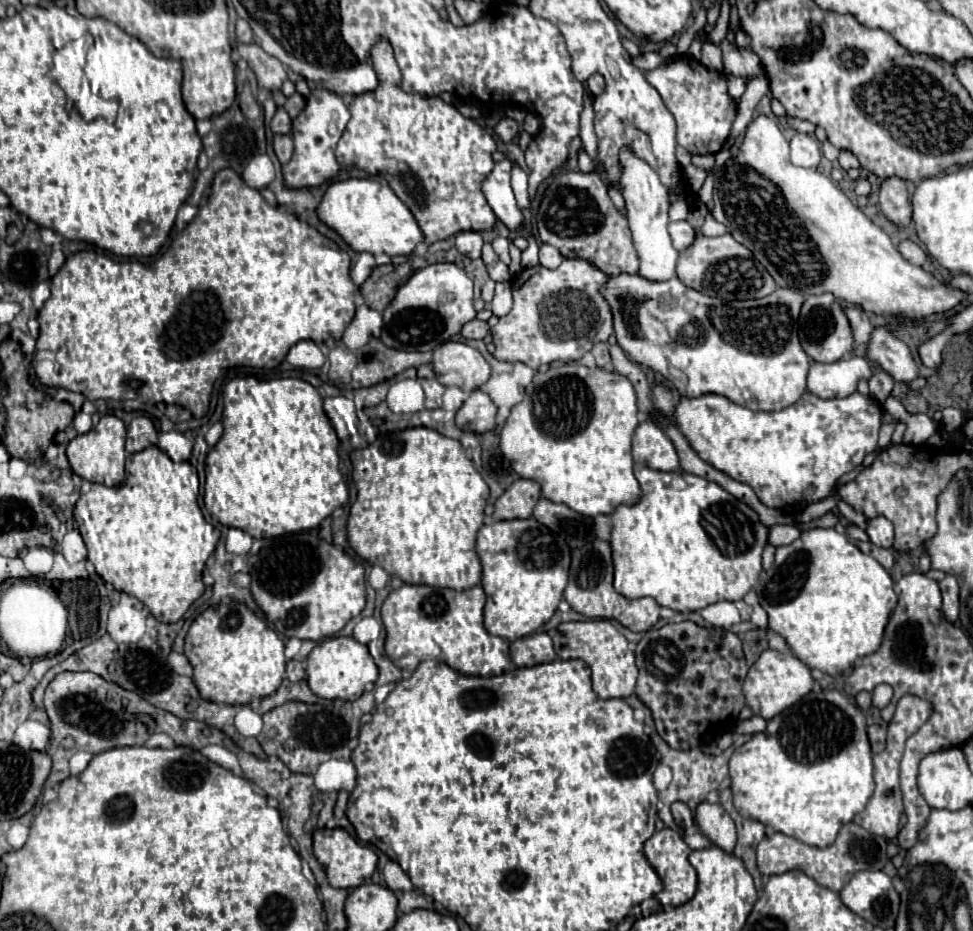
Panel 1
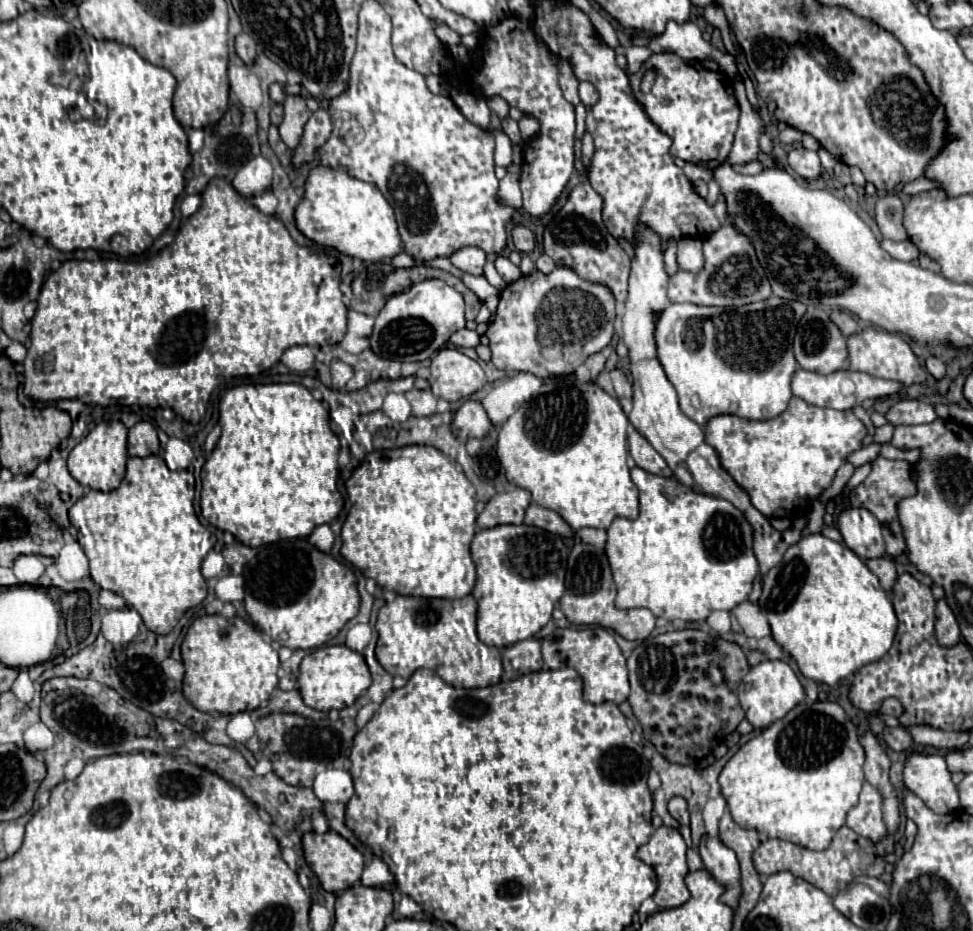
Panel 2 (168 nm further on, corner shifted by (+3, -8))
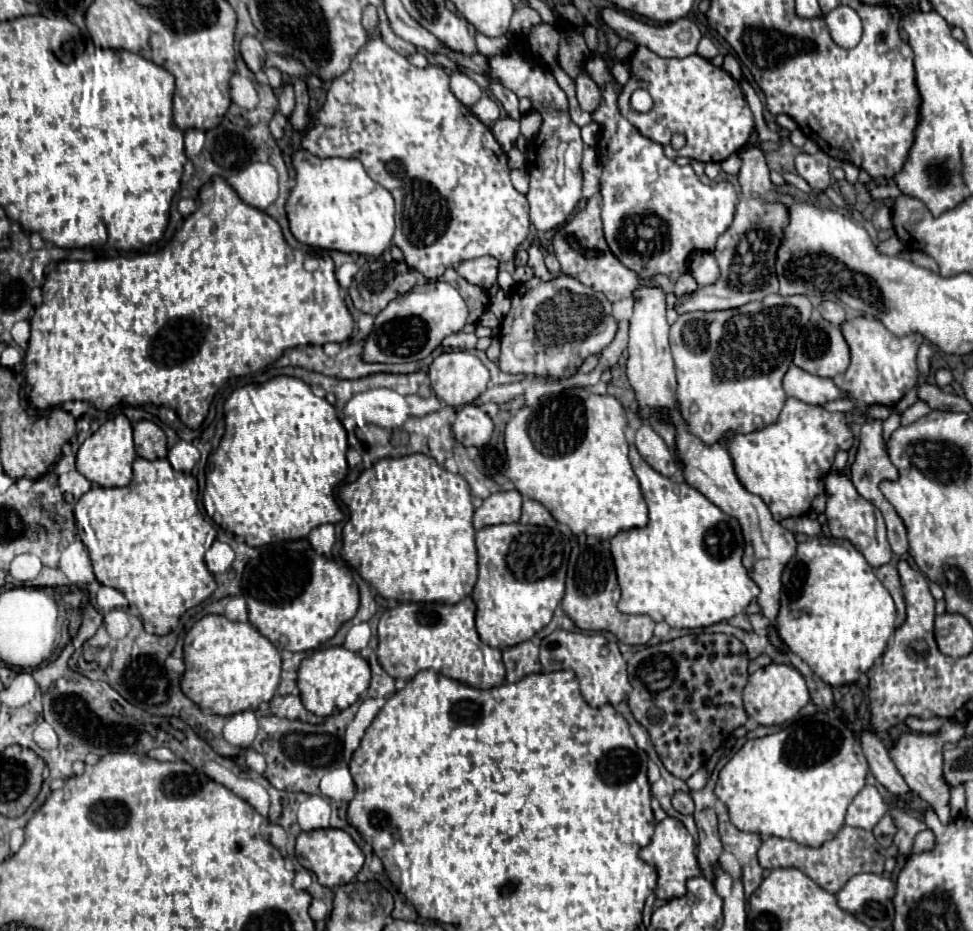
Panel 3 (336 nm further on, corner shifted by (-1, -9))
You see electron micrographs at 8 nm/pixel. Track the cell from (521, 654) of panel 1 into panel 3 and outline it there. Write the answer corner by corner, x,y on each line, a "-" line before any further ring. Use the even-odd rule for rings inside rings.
524,641
520,645
504,649
502,659
506,665
506,681
510,683
516,683
530,673
542,671
538,661
538,647
532,641

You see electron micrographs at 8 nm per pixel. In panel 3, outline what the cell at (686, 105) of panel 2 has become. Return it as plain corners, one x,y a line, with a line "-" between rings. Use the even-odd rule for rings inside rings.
636,47
636,55
632,55
630,65
634,77
624,85
618,99
620,113
642,135
662,143
670,159
690,157
702,163
722,163
746,145
754,129
754,117
738,81
734,81
724,69
714,67
700,55
690,55
684,59
662,59
646,47
-
640,85
646,87
654,99
654,107
648,113
638,113
630,107
630,95
-
678,133
686,137
686,145
682,149
672,149
670,137

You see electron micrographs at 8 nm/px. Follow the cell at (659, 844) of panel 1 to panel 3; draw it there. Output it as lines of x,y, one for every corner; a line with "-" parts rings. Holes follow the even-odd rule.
666,817
664,821
660,821
656,825
656,833
654,833
650,845
646,845
640,851
640,857
648,865
652,865
652,861
654,861
656,871
658,871
656,897
664,899
664,901
670,901
674,897
684,897
686,895
686,881
698,873
698,861
694,855
694,839
686,831
686,827
674,817

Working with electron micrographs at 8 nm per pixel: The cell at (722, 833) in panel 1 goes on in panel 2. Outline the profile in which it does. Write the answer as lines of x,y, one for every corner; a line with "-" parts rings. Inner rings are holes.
704,836
700,842
700,858
704,862
704,870
724,886
722,902
736,910
740,900
740,866
736,854
726,848
720,838

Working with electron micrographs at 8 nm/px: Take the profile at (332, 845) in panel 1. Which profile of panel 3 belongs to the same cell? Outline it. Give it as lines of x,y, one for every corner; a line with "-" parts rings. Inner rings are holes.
332,827
300,833
296,839
296,857
306,869
316,873
320,885
330,887
330,889
348,885
360,873
360,869
364,865
364,853
352,841
352,837
348,833
344,833
340,829
332,829

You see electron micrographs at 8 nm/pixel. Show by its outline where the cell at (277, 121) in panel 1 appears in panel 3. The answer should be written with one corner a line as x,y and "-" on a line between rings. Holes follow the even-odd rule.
284,85
282,87
282,93
278,97
278,111
288,117
294,109
294,91
292,91
292,85

